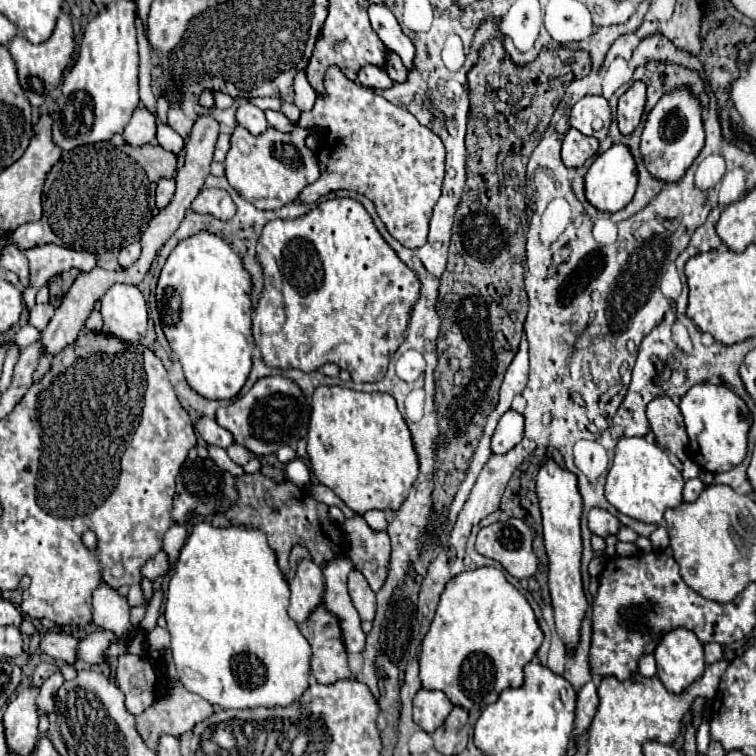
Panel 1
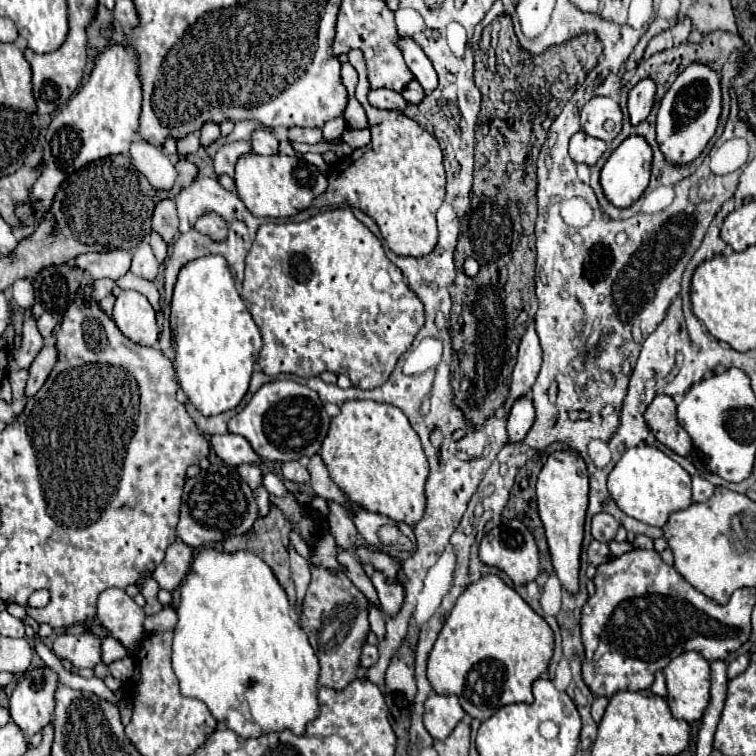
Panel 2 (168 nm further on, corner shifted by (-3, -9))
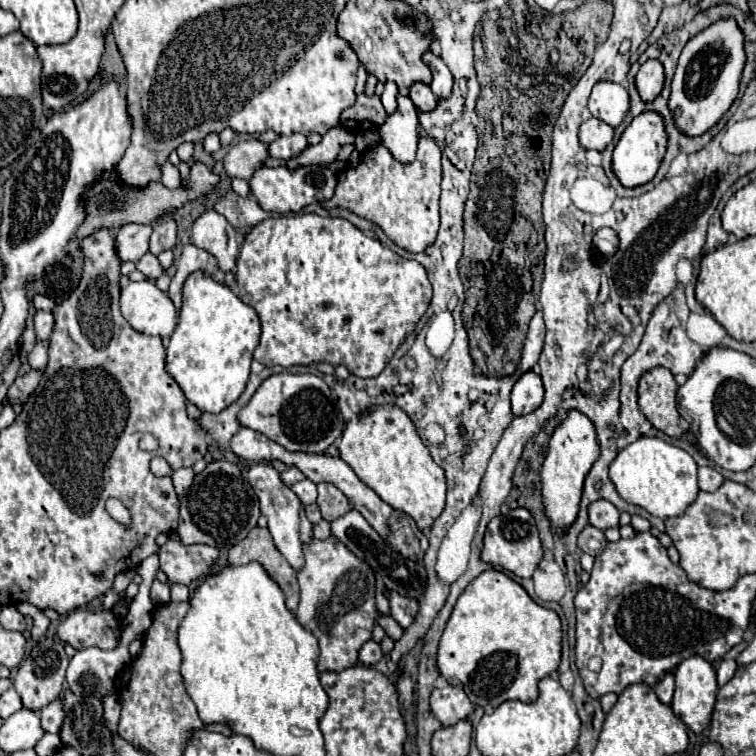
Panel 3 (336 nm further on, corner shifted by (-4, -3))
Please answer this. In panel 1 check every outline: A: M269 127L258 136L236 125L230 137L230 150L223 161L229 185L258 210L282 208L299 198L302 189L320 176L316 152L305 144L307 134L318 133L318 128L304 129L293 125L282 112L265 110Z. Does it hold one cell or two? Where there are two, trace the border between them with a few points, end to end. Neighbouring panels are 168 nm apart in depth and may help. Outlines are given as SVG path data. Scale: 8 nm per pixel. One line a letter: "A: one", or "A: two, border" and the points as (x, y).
A: two, border (294, 125), (286, 132), (279, 131), (271, 125), (269, 126)

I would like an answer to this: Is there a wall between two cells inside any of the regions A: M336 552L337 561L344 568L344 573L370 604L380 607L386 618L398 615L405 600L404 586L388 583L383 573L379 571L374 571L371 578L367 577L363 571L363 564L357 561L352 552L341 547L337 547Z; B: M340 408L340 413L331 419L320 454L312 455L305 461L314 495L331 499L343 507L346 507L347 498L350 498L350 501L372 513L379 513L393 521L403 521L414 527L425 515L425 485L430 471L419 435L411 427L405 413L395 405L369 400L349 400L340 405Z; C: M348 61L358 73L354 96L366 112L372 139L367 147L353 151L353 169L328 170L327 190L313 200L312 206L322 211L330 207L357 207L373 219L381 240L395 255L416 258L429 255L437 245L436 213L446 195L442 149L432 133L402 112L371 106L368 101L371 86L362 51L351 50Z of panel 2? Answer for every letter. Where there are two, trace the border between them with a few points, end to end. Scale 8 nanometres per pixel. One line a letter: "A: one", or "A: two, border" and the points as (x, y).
A: two, border (370, 578), (376, 592), (380, 606)
B: two, border (320, 454), (330, 478), (347, 497)
C: one

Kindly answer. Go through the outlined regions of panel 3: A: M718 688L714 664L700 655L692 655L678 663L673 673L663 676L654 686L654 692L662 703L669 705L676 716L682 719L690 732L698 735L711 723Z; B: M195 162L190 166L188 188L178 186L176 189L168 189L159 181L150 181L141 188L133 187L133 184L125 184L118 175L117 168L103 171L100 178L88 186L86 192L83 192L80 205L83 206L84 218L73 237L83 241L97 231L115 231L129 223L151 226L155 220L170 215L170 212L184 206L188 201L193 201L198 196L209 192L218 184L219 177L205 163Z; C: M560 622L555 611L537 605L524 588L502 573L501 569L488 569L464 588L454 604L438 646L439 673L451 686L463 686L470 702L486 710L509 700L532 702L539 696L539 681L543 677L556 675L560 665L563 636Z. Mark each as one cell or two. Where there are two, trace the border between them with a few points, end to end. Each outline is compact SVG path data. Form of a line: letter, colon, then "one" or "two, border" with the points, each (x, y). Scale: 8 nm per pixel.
A: two, border (673, 673), (674, 688), (669, 705)
B: one
C: one

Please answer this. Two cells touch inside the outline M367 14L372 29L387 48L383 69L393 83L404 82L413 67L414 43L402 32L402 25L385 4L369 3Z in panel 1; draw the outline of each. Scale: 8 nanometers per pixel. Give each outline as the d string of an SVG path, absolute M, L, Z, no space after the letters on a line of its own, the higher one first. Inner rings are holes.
M369 3L367 14L372 29L378 34L387 51L398 54L406 69L411 70L415 55L414 43L402 32L402 25L398 23L393 12L383 3Z
M387 51L386 53L386 62L383 69L386 70L386 73L390 76L390 79L393 80L393 83L404 82L408 75L408 69L406 69L406 66L402 63L400 56L391 51Z

